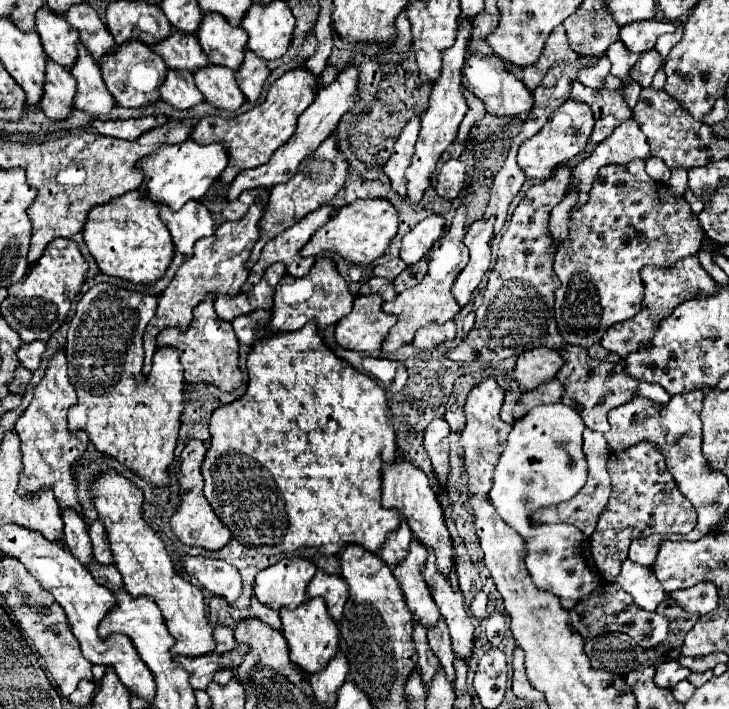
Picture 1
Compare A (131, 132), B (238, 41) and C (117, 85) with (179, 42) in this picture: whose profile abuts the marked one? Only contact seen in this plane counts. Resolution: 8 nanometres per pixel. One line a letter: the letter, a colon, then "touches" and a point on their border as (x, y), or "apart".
A: apart
B: touches (202, 49)
C: touches (160, 57)

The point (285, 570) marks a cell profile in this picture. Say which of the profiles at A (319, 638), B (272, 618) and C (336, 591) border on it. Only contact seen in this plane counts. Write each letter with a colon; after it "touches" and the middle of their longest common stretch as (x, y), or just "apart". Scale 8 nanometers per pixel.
A: touches (294, 608)
B: touches (265, 605)
C: touches (308, 584)

